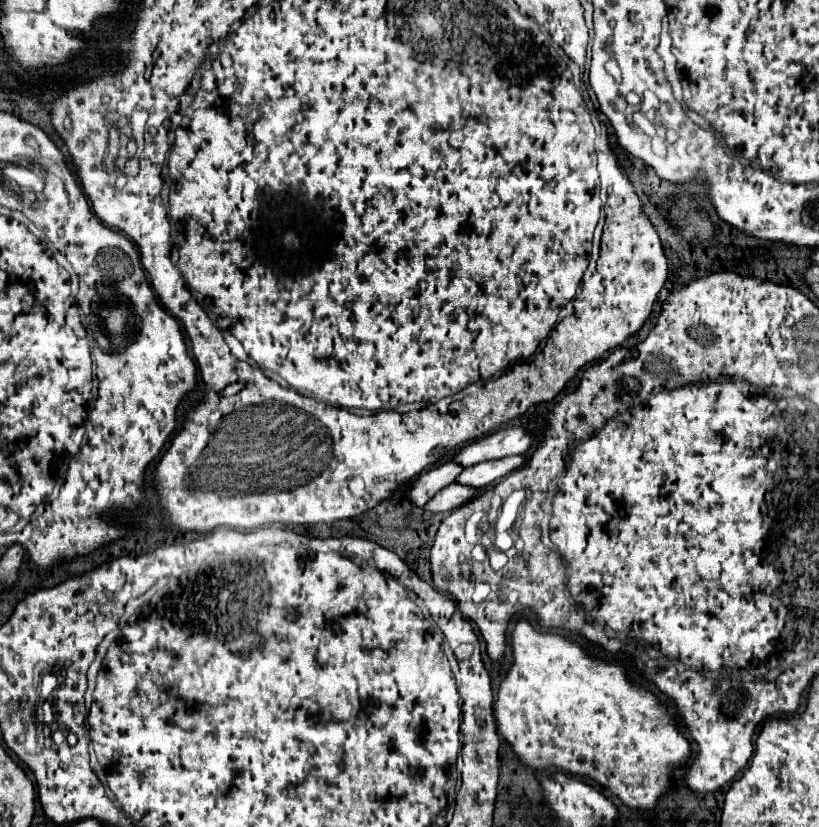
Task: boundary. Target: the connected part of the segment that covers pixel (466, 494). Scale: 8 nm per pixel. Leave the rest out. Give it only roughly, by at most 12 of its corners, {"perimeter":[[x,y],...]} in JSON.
{"perimeter":[[450,483],[424,505],[428,513],[446,513],[472,499],[476,489]]}

